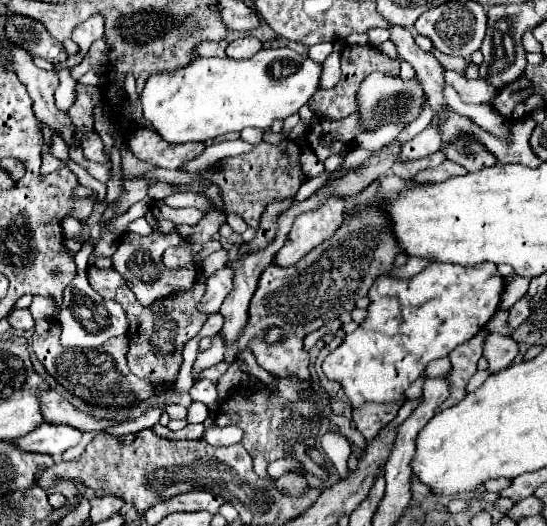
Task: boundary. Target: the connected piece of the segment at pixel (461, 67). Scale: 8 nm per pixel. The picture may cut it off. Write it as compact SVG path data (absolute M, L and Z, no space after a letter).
M433 49L433 51L435 51L435 57L437 57L437 61L439 61L443 67L449 67L449 69L457 71L459 75L465 75L467 61L465 61L463 57L447 57L447 55L443 55L443 53L437 53L437 49Z

